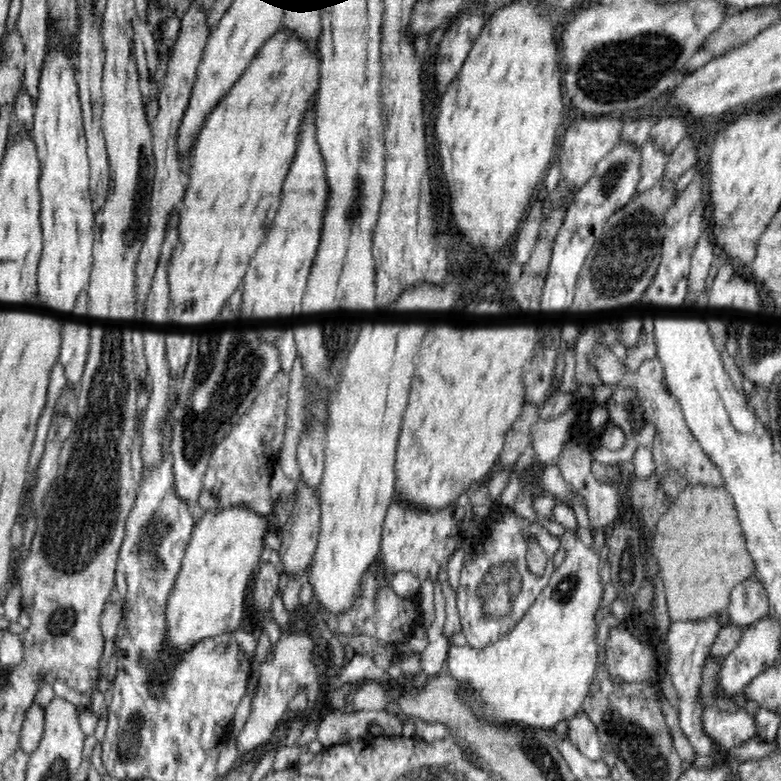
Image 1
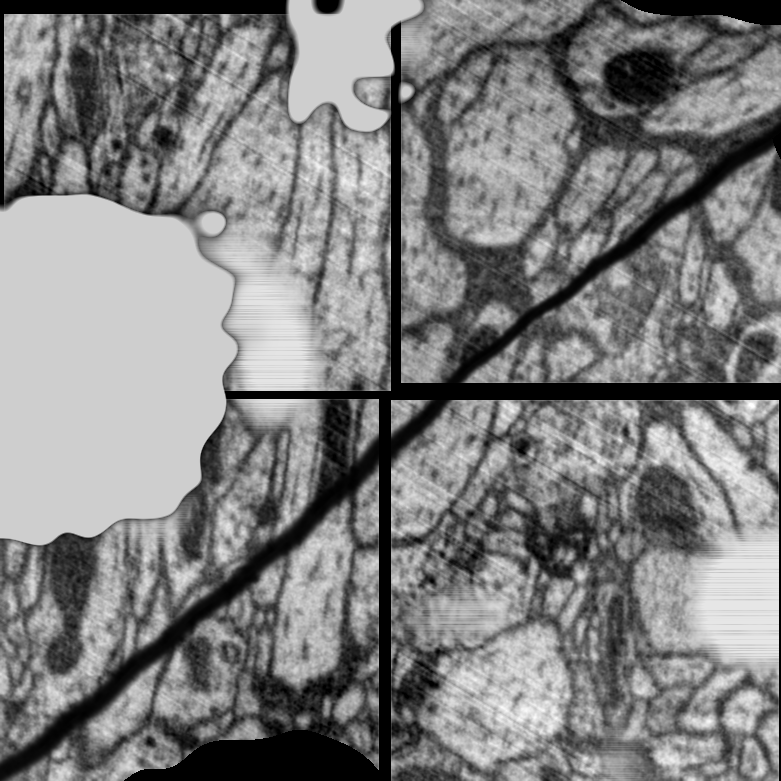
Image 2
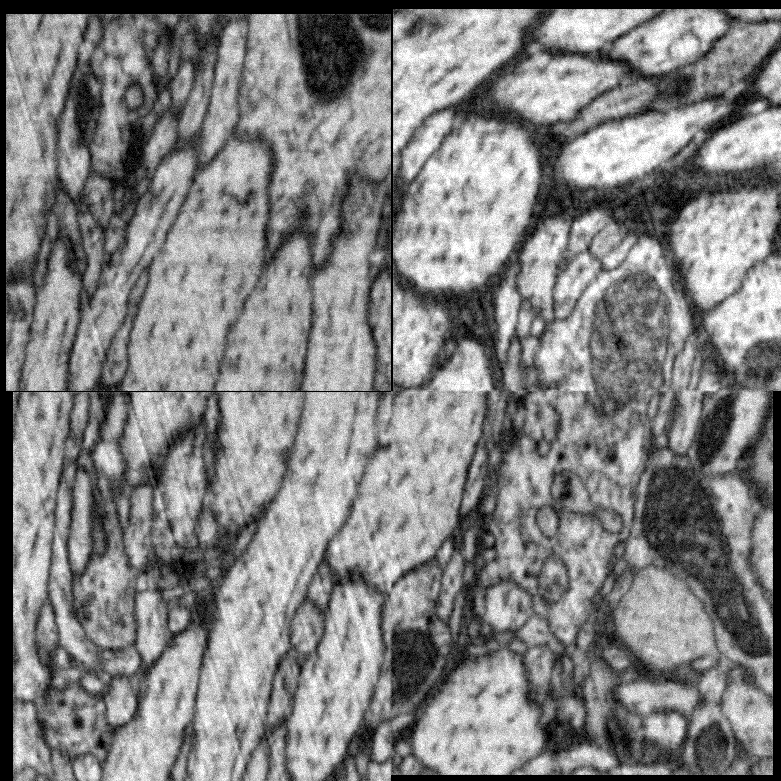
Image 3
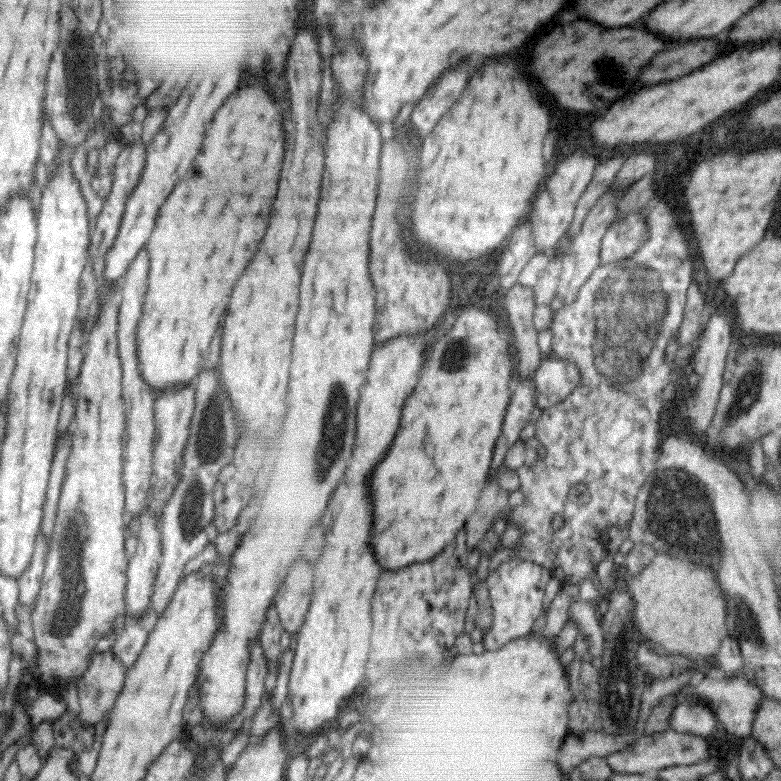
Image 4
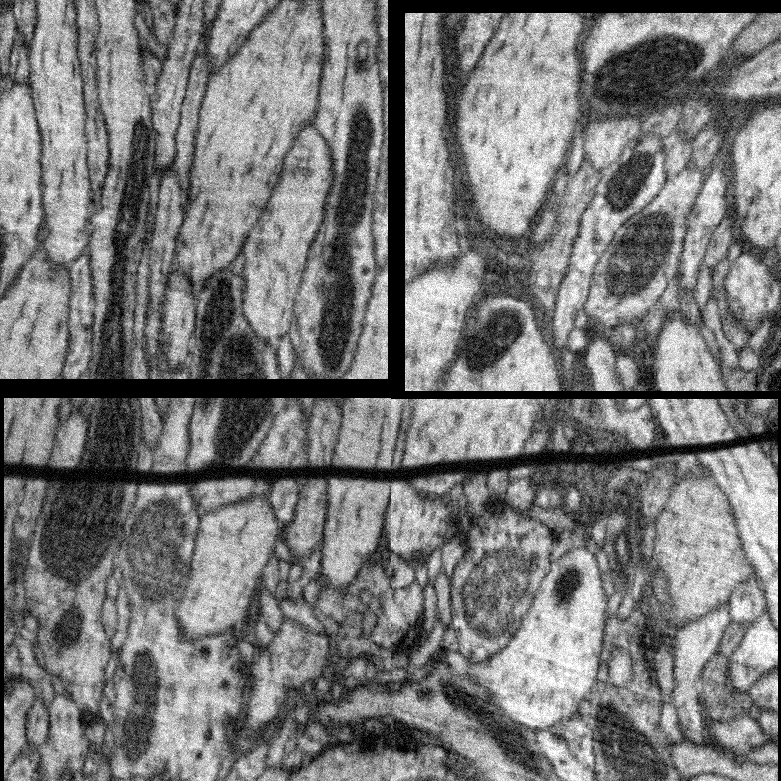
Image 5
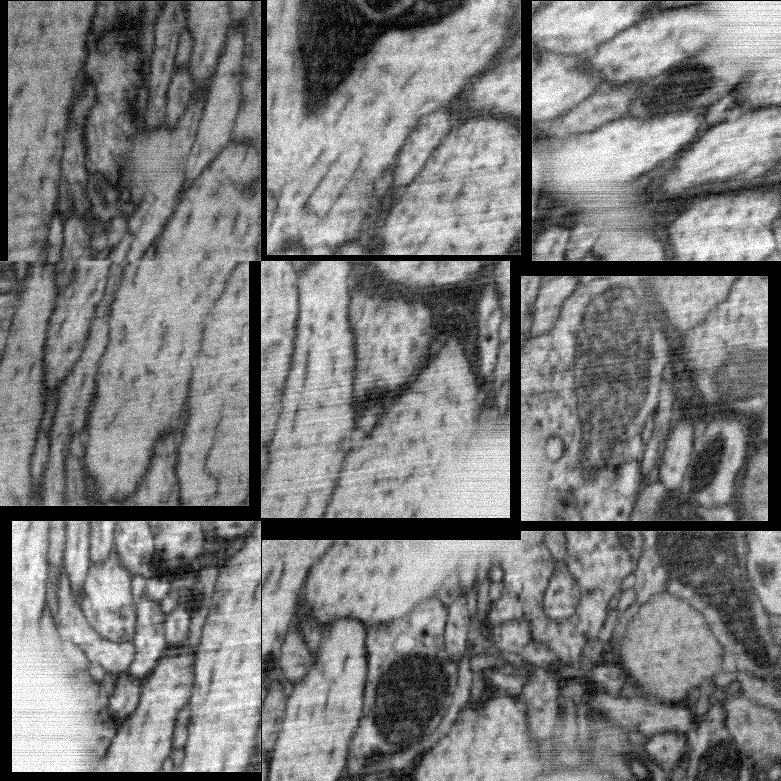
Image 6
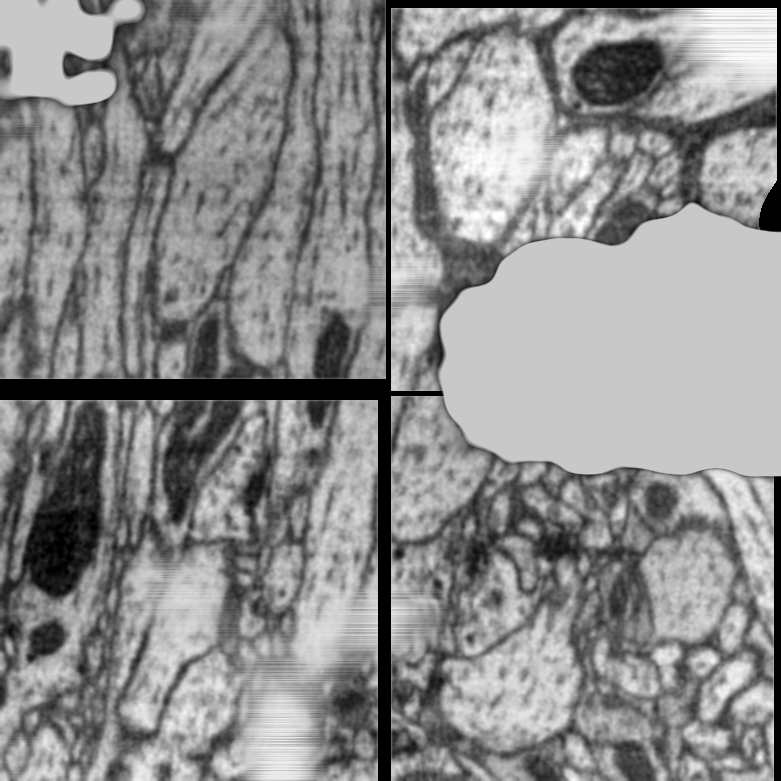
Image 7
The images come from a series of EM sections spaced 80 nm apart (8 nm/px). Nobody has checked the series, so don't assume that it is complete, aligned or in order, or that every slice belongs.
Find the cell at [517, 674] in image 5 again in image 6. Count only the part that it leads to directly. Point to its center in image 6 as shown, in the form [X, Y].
[478, 777]

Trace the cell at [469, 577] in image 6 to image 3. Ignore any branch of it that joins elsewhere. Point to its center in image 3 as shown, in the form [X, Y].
[472, 494]

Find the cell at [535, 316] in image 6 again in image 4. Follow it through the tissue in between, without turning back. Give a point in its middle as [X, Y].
[579, 263]

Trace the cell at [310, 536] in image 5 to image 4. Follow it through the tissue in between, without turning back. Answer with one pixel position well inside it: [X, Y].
[294, 597]

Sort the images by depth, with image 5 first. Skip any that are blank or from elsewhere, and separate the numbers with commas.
5, 1, 7, 2, 4, 3, 6

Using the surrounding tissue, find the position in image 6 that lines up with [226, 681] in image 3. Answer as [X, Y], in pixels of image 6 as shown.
[225, 670]

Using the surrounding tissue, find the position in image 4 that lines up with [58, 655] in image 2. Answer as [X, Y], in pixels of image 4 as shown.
[55, 629]

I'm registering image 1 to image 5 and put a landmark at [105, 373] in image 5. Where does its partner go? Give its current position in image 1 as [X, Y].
[107, 353]

